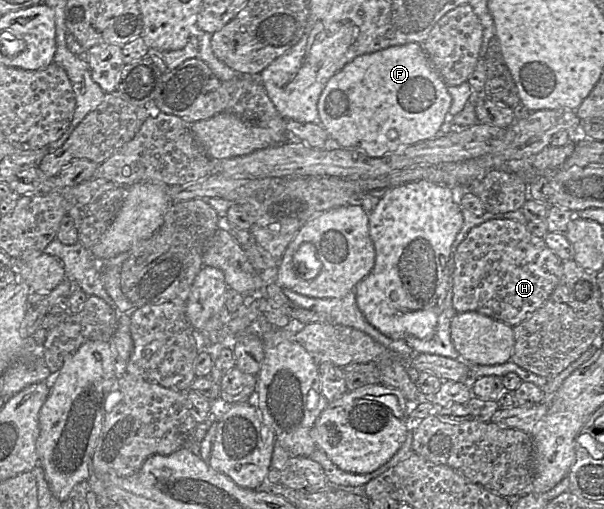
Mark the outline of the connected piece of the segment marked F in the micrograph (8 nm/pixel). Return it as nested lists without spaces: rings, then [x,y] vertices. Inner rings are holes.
[[[422,45],[392,46],[356,57],[328,80],[318,100],[319,123],[339,147],[361,150],[370,157],[383,157],[453,130],[453,123],[448,120],[452,99],[447,87]],[[392,129],[399,133],[396,139],[388,136]]]

